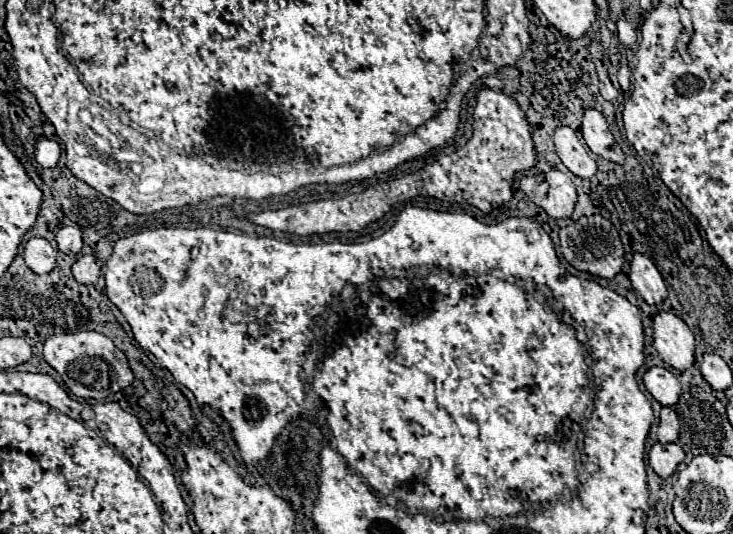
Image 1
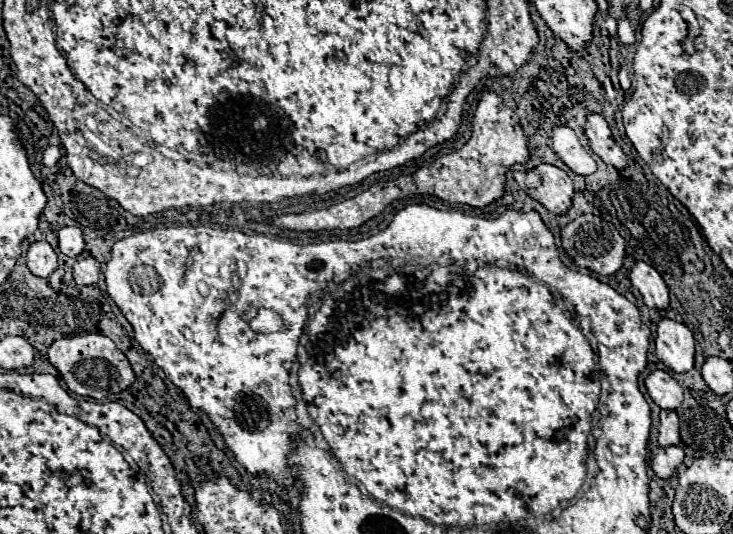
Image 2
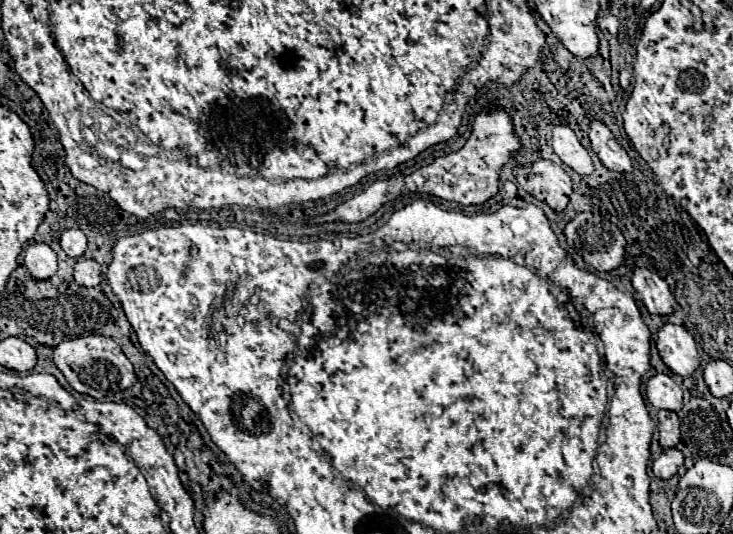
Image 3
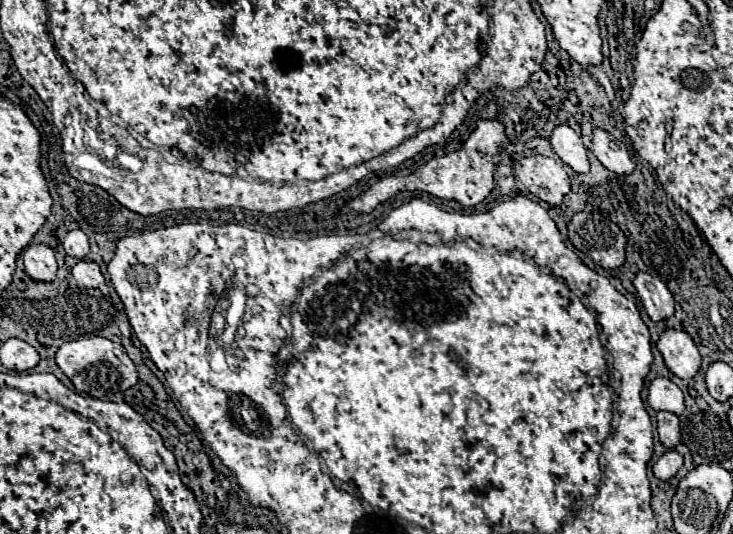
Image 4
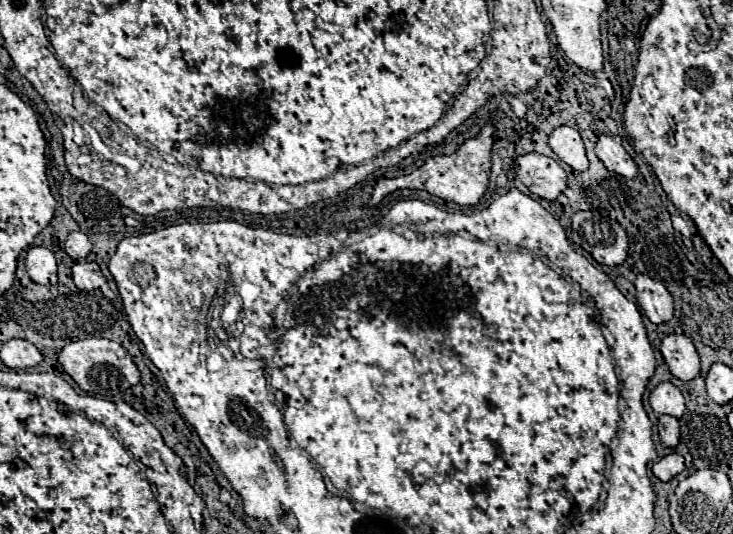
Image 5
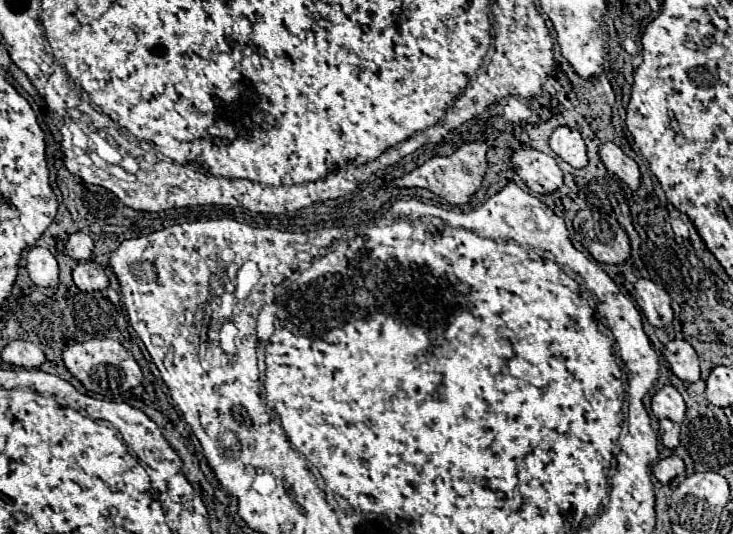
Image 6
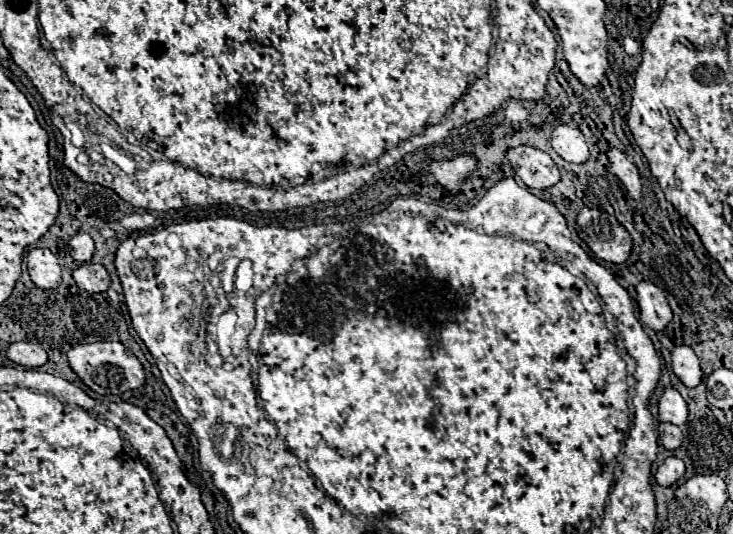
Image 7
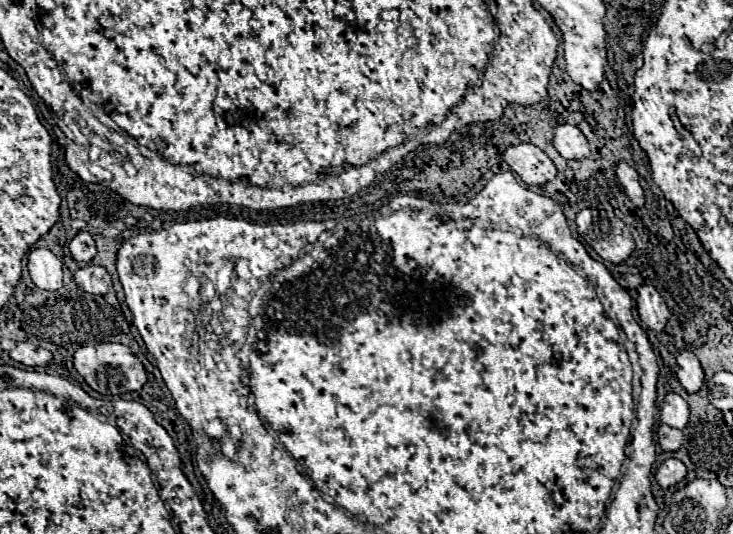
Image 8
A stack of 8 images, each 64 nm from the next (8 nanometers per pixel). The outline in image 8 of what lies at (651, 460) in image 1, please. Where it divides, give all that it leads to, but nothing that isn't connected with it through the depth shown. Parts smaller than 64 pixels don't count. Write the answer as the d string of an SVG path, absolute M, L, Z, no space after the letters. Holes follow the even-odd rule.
M668 458L668 460L662 462L660 468L656 470L656 482L658 482L662 488L676 486L684 476L686 476L686 466L684 466L680 460L676 460L676 458Z

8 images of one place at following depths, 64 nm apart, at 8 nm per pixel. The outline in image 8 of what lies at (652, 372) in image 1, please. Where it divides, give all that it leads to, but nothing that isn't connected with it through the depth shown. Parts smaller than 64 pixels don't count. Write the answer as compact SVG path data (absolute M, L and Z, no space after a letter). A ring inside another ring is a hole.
M668 392L666 394L666 398L664 398L664 402L662 402L662 406L660 406L660 422L664 422L664 424L668 424L668 426L672 426L672 428L684 428L686 424L688 424L688 404L686 404L686 400L680 396L680 394L676 394L676 392Z

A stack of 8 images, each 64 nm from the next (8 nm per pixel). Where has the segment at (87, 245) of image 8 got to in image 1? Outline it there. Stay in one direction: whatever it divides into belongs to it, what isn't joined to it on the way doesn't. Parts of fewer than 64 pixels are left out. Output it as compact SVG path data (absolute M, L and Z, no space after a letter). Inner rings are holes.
M74 224L74 226L66 226L66 228L60 228L58 234L56 234L56 242L58 242L58 250L76 258L82 250L82 236L80 236L80 226Z

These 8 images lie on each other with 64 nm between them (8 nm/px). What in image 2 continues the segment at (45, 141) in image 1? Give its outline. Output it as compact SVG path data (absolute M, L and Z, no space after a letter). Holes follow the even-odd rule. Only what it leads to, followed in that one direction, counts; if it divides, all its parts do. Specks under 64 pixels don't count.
M46 146L42 152L42 162L44 166L54 166L60 158L60 148L58 146Z

